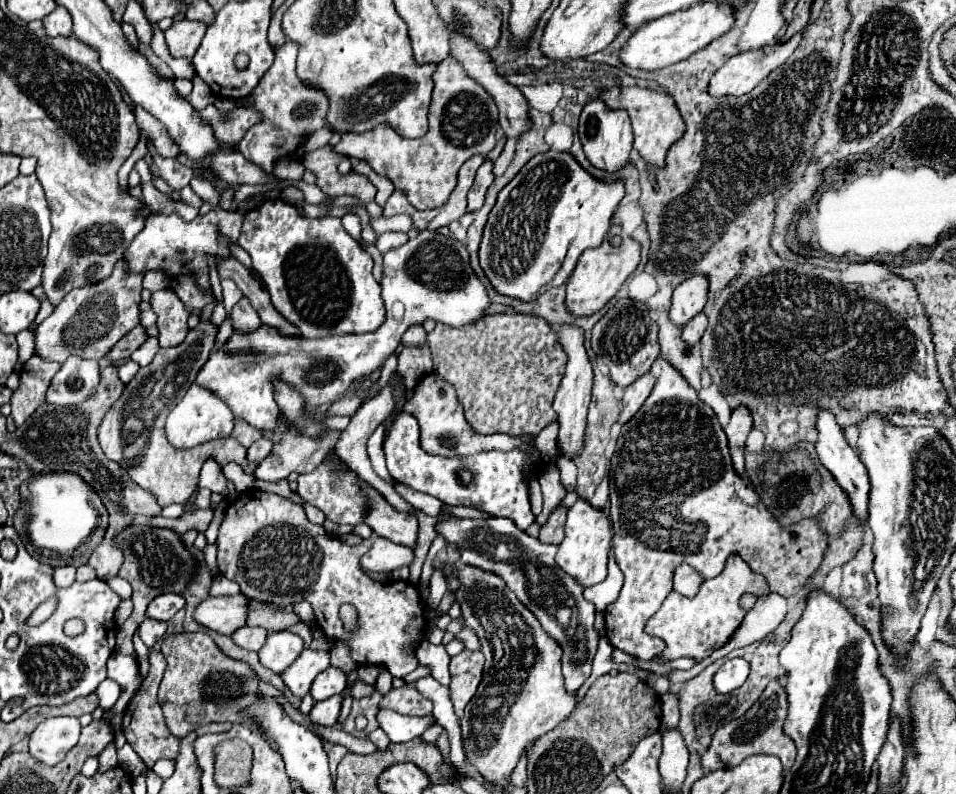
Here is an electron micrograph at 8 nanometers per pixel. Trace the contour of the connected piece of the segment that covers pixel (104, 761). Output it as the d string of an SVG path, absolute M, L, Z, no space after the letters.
M114 742L108 744L99 756L99 772L105 772L111 768L115 768L118 764L117 749Z

